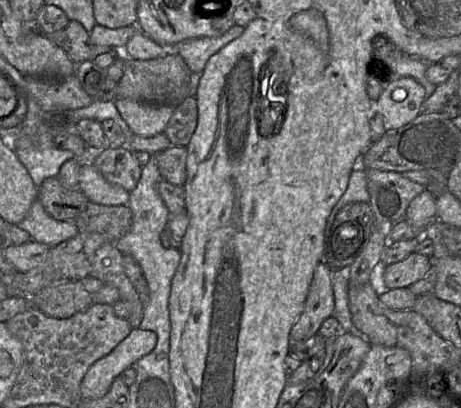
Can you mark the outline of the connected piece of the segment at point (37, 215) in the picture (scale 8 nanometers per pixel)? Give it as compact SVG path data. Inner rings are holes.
M35 201L18 227L28 232L32 240L55 247L74 237L78 228L74 222L52 218L39 201Z

